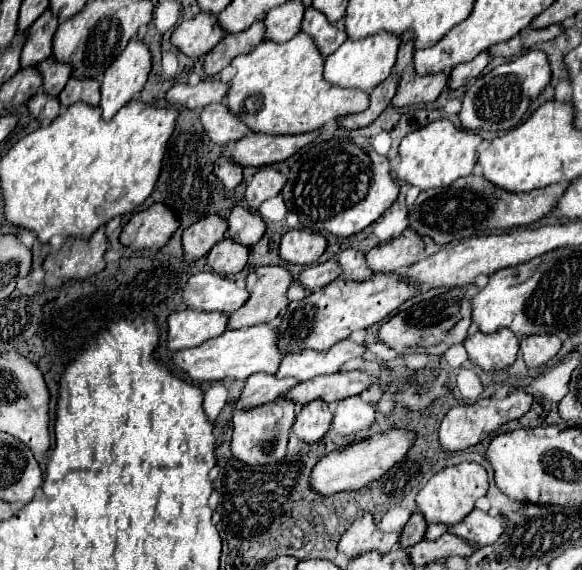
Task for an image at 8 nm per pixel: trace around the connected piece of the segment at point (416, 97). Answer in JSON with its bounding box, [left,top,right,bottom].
[394,32,448,106]

